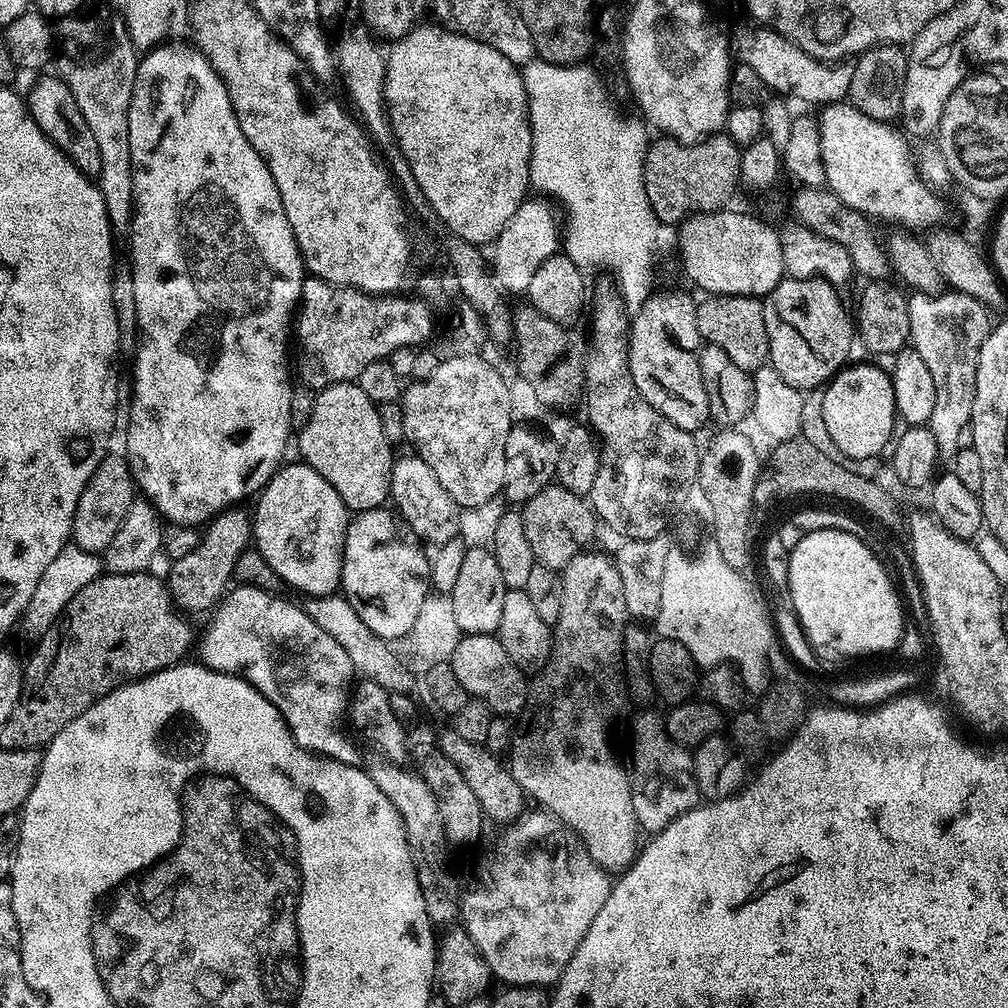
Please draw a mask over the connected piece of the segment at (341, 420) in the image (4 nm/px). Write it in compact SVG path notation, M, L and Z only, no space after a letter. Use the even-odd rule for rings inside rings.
M359 383L332 384L319 389L312 402L310 418L299 432L299 459L318 470L318 474L338 490L349 513L383 508L389 503L394 448L386 434L382 434L379 407L362 394Z

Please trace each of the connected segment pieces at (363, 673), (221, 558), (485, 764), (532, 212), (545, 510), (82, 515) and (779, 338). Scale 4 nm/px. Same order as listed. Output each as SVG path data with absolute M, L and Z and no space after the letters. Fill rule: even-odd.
M342 594L317 596L309 599L307 603L308 616L314 618L318 622L318 626L322 626L322 630L326 630L326 634L330 634L330 638L334 638L334 642L338 642L338 646L342 646L342 650L346 650L353 669L363 679L378 682L378 686L382 686L389 694L393 692L411 693L415 684L417 687L417 673L415 676L396 657L396 652L392 649L395 647L389 641L374 634L374 630L370 630L370 626L366 626L366 622L362 622L362 618L358 618L358 610L354 610L354 606L350 606L350 602L345 596Z
M229 510L221 512L203 529L198 547L182 558L172 560L166 583L172 603L181 613L204 612L215 609L233 579L238 558L252 540L252 521L249 513ZM225 587L225 588L224 588ZM208 608L208 609L207 609Z
M448 730L441 736L439 733L438 743L442 754L446 754L446 758L450 758L450 762L454 762L454 766L458 766L458 774L462 774L462 778L466 778L466 786L470 786L474 798L478 798L478 806L487 819L489 816L492 820L504 819L504 822L516 822L525 815L526 797L522 786L518 786L518 782L512 777L511 771L499 755L492 753L484 744L466 742L462 738L462 734L458 734L454 730Z
M525 199L524 203L514 210L514 218L506 222L502 234L494 241L490 248L490 267L492 275L505 293L527 293L530 278L534 278L534 270L546 262L546 258L557 255L558 252L558 224L552 218L547 203L541 199Z
M547 486L540 493L522 504L519 509L522 518L522 530L526 534L526 542L530 542L530 550L537 564L545 564L551 568L562 570L579 552L591 542L592 535L598 529L598 520L589 501L583 495L576 495L559 486Z
M116 450L109 451L108 455L102 458L102 462L98 462L94 474L90 474L82 490L82 498L78 498L78 510L74 510L71 543L87 552L103 554L106 546L110 546L114 534L118 534L118 526L122 526L122 518L126 518L126 510L130 510L133 499L134 481L128 457L121 453L119 456Z
M785 278L778 287L780 312L784 316L764 316L768 335L770 366L790 386L807 390L827 385L849 363L848 351L854 344L854 320L840 301L837 285L823 278Z

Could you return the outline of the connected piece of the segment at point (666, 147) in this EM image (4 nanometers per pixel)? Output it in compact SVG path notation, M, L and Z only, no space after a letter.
M725 133L687 145L671 137L661 137L649 145L644 159L643 185L651 209L663 225L677 225L698 212L721 211L739 189L741 149Z

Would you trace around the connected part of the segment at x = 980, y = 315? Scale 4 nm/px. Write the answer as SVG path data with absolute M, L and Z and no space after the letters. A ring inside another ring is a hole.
M943 292L938 296L913 293L908 296L907 314L910 316L910 346L921 356L922 362L930 370L934 378L934 412L930 414L926 427L932 432L937 453L941 457L950 458L958 448L957 435L961 427L971 421L974 410L974 390L976 389L976 367L982 350L982 342L986 342L990 331L989 309L969 295L961 292Z

